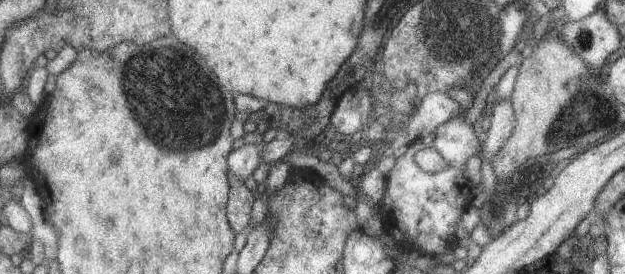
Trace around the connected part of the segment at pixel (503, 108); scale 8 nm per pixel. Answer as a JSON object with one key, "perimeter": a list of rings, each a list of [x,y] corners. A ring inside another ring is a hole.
{"perimeter":[[[510,99],[496,102],[492,110],[490,130],[488,130],[487,138],[480,150],[481,158],[492,162],[506,140],[512,136],[515,127],[516,120]]]}

